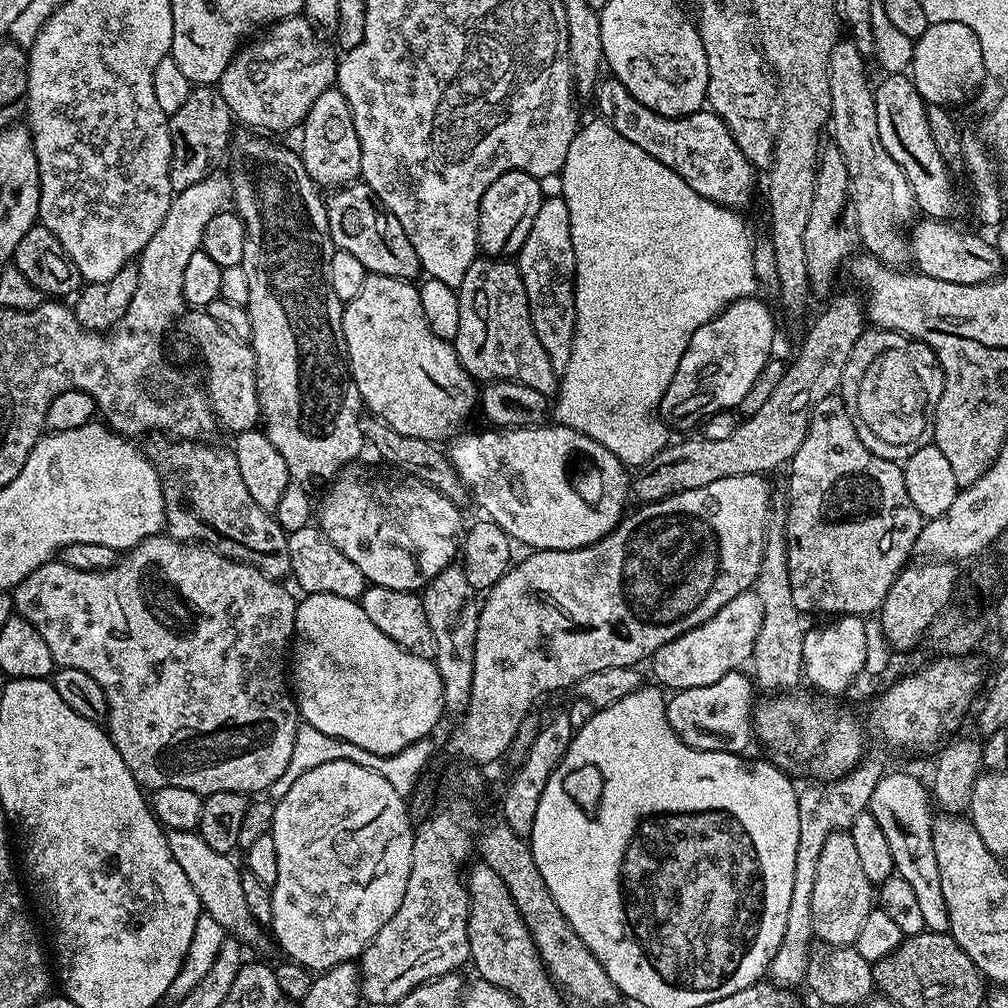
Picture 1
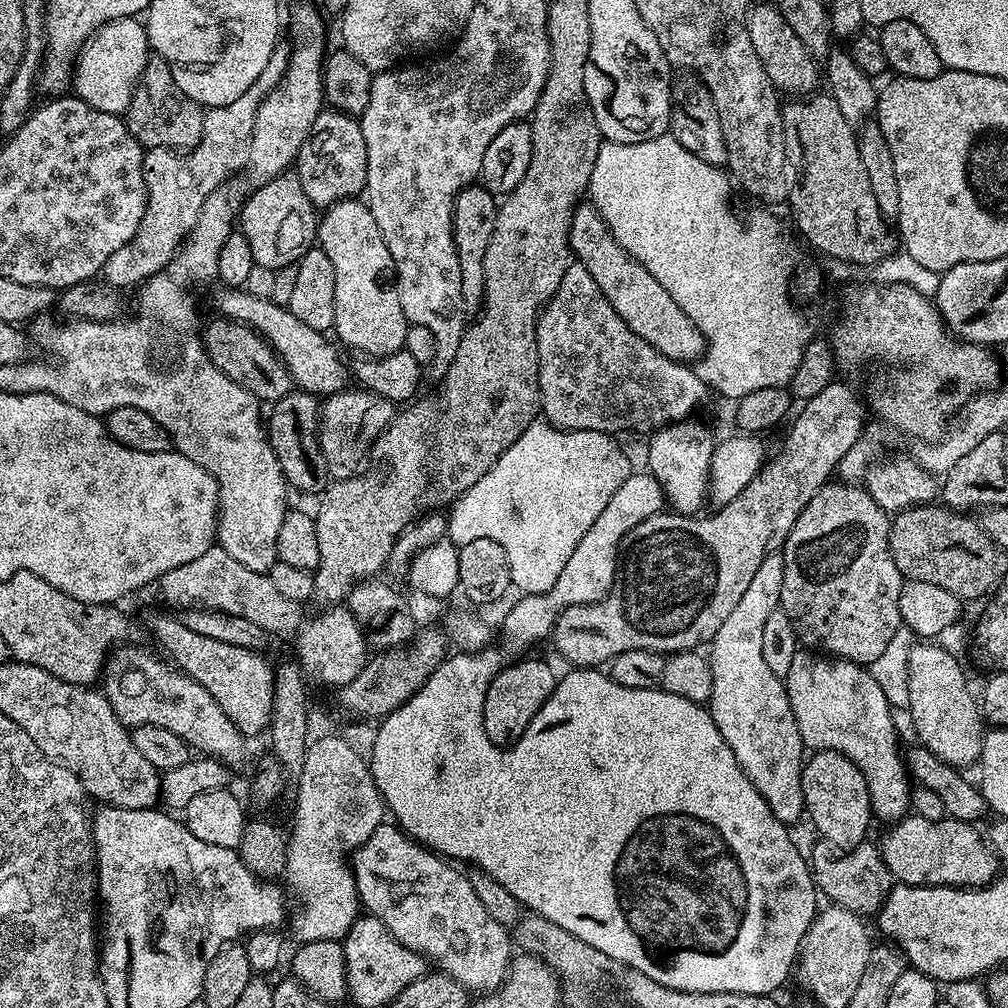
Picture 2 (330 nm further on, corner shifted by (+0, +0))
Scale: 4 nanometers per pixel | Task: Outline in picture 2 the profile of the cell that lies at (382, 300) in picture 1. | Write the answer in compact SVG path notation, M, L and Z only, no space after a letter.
M349 198L323 209L316 238L334 265L335 339L364 356L389 356L401 351L410 325L398 298L394 258L367 203L360 198Z

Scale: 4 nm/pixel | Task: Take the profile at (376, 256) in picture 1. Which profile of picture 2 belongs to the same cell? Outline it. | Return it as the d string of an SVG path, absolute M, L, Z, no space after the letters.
M322 110L318 118L314 118L311 134L298 150L294 171L298 182L302 182L302 190L306 190L306 198L310 198L317 210L326 209L339 200L359 197L366 189L366 138L362 138L359 119L347 116L345 112Z

